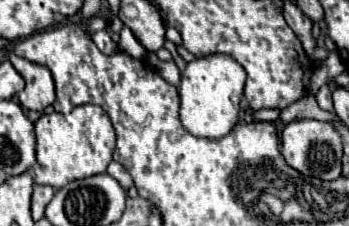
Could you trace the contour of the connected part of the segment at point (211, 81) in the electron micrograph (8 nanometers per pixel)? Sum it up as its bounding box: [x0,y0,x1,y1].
[179,56,245,138]

